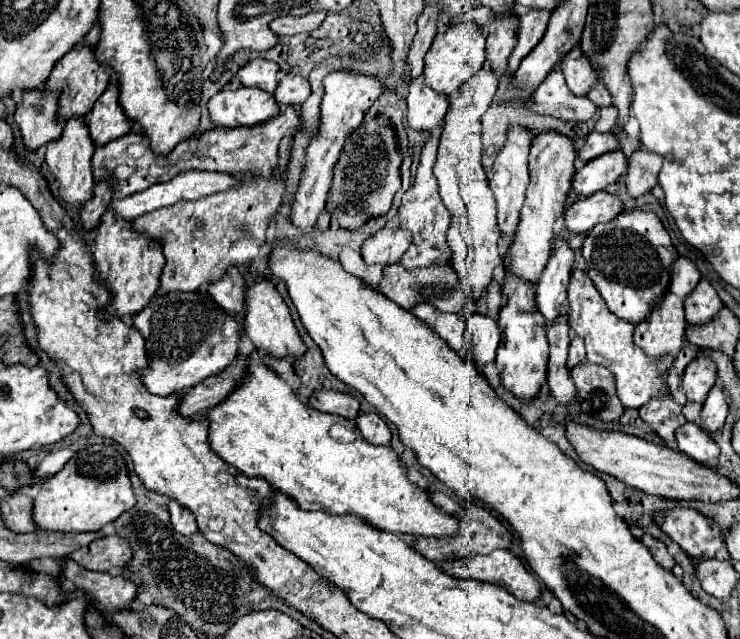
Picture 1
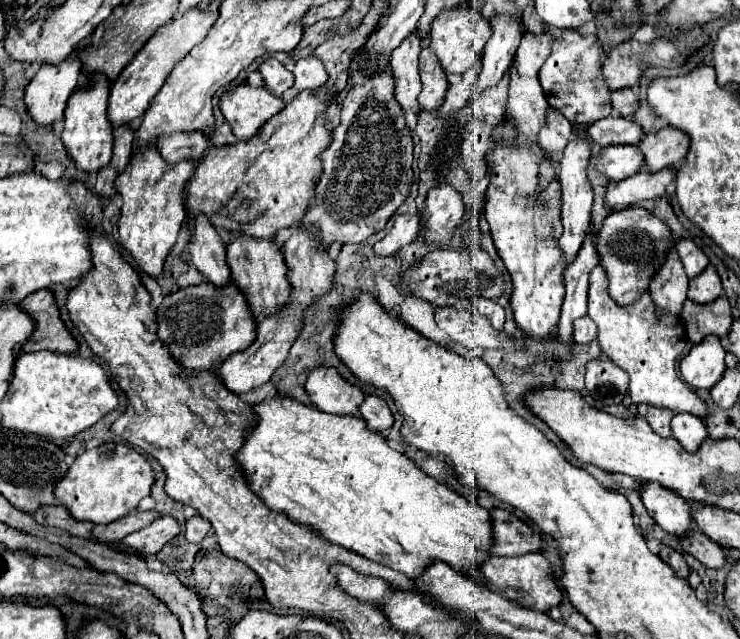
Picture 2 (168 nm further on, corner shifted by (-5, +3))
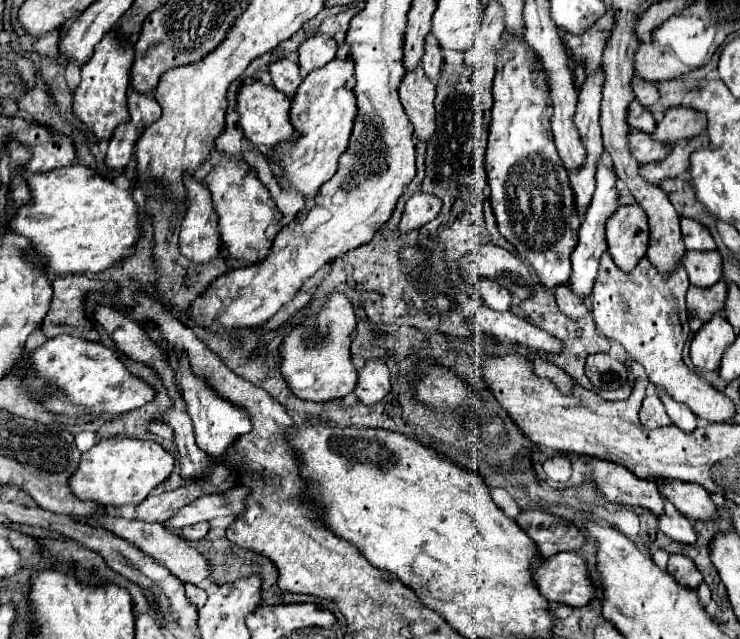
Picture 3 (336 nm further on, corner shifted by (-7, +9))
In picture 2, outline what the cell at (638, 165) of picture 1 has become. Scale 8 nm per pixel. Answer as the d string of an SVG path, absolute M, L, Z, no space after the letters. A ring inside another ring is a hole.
M664 126L654 134L646 134L644 140L640 142L640 150L646 156L646 164L650 172L658 172L664 166L672 166L678 160L682 160L688 152L690 138L686 132Z

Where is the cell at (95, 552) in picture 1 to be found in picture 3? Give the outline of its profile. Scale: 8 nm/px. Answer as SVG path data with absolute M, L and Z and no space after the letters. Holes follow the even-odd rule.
M236 488L228 490L226 494L210 494L194 500L192 504L184 506L170 518L170 522L164 522L168 530L182 530L186 526L194 526L202 520L214 520L218 516L230 516L230 514L240 514L244 510L244 498L248 496L248 488Z

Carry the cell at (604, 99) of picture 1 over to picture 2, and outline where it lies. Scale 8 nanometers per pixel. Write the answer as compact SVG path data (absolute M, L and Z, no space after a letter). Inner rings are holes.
M614 90L612 92L612 108L620 116L634 116L638 110L638 96L634 90Z

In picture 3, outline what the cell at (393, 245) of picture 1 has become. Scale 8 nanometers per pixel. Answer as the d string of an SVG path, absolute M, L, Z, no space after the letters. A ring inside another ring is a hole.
M416 192L404 206L398 232L408 234L412 230L422 228L424 224L428 224L438 216L440 208L442 208L442 202L438 202L438 198L426 192Z

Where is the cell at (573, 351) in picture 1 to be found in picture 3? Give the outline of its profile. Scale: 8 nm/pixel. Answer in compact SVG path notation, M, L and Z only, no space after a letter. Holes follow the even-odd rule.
M568 286L556 288L556 304L558 304L558 308L560 308L568 318L572 318L572 320L584 318L584 314L588 312L586 306L584 306L584 300L572 296Z

